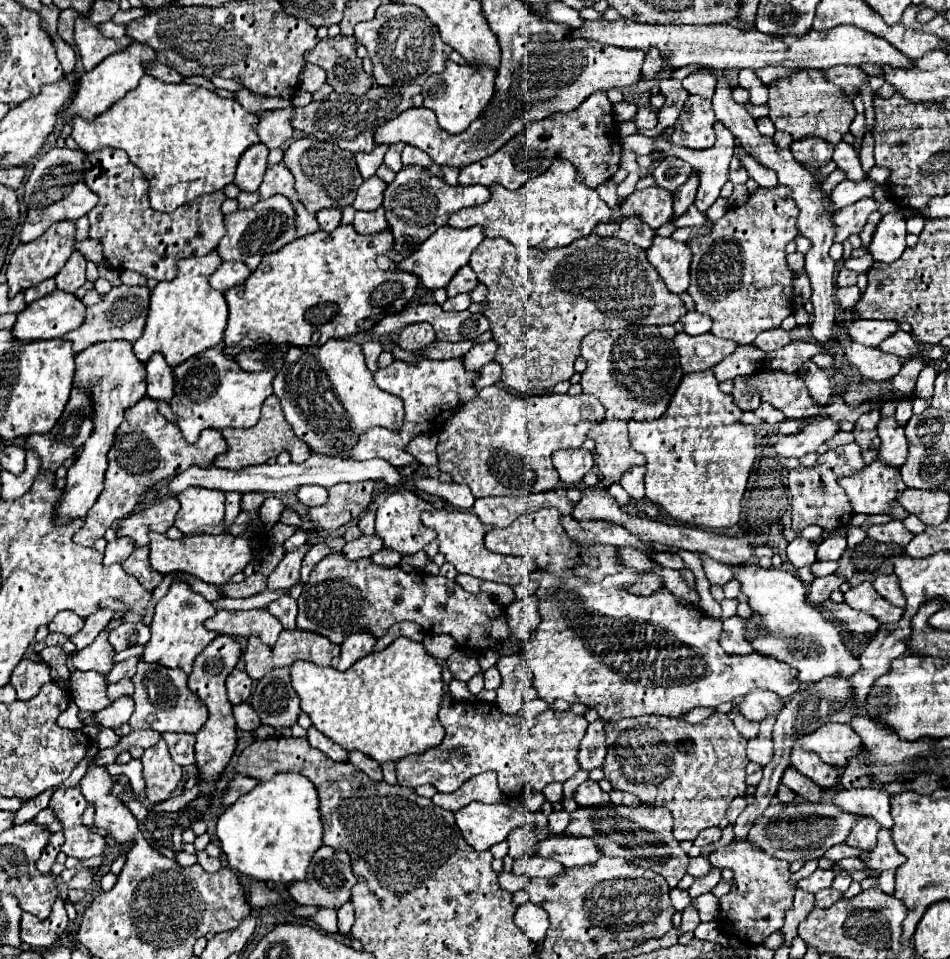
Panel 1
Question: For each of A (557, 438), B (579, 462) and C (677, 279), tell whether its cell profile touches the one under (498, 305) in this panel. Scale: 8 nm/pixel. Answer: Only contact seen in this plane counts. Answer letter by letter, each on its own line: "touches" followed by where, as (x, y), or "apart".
A: touches (525, 393)
B: apart
C: touches (659, 274)

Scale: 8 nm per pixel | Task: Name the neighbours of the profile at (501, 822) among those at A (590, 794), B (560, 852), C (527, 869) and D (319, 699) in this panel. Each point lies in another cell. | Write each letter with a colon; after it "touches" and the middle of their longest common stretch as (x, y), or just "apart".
A: apart
B: apart
C: apart
D: apart

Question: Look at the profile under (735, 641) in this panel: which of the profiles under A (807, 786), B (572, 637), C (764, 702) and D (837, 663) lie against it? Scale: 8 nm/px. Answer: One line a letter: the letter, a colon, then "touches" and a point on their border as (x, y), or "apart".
A: apart
B: touches (725, 649)
C: apart
D: touches (747, 637)

